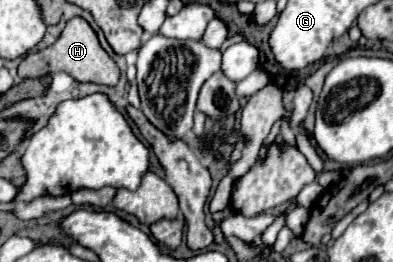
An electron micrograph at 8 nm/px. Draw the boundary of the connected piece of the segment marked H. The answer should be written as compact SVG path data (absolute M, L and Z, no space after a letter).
M84 18L68 20L66 28L62 30L62 34L52 46L38 50L38 52L28 52L18 66L18 76L20 78L40 78L44 74L54 74L60 70L68 72L78 82L96 82L96 84L106 84L106 86L116 86L120 78L120 70L116 62L100 46L96 32L90 28L90 24Z

